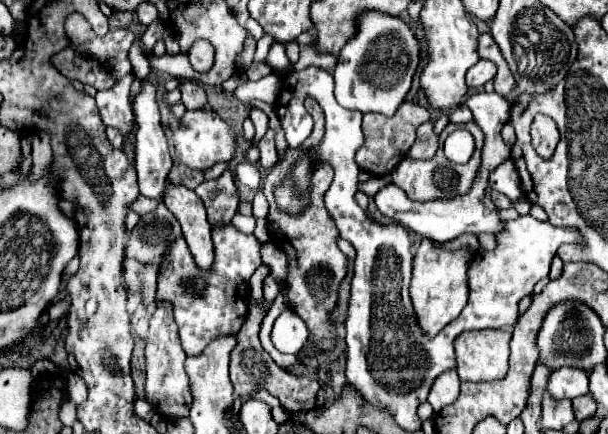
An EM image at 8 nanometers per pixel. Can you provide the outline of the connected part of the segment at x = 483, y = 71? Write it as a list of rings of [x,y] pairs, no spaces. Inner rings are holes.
[[[479,60],[475,66],[471,66],[467,70],[467,86],[469,88],[479,88],[483,86],[487,80],[491,80],[497,72],[497,66],[489,60]]]

